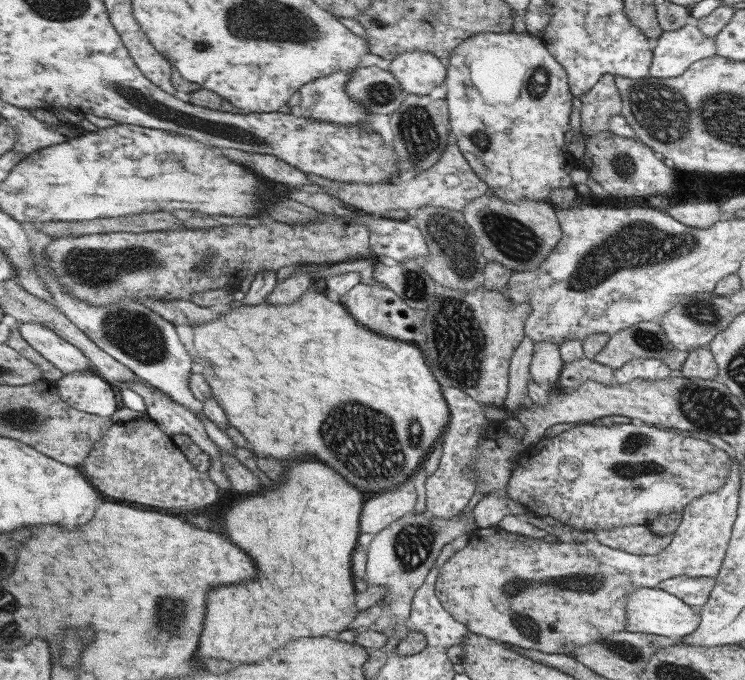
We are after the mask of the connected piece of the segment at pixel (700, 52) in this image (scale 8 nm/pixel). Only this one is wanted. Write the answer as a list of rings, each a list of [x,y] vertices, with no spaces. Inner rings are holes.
[[[693,24],[675,32],[661,32],[657,46],[653,48],[651,78],[675,78],[681,76],[693,62],[715,56],[713,38],[703,38]]]

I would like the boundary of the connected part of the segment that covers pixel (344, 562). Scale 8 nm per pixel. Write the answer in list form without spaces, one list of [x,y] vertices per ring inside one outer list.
[[[291,460],[285,480],[265,492],[239,496],[221,512],[219,524],[225,536],[237,544],[255,564],[257,576],[249,584],[217,586],[209,590],[209,604],[205,610],[205,632],[201,632],[199,656],[221,658],[231,664],[251,664],[269,656],[281,644],[295,638],[335,636],[355,616],[355,596],[351,586],[349,554],[357,540],[357,518],[361,518],[363,496],[349,486],[335,470],[321,462]]]

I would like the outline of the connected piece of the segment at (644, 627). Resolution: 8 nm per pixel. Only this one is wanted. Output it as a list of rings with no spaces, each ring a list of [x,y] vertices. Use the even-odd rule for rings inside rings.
[[[635,588],[627,600],[625,600],[625,632],[641,632],[641,634],[653,634],[653,636],[663,636],[663,638],[671,638],[671,640],[681,640],[685,636],[691,636],[693,632],[697,632],[699,624],[701,624],[701,616],[695,616],[689,606],[679,600],[677,596],[657,590],[657,588]]]

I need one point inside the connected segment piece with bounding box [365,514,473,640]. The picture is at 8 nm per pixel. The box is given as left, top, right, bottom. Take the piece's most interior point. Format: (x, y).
(398, 558)

